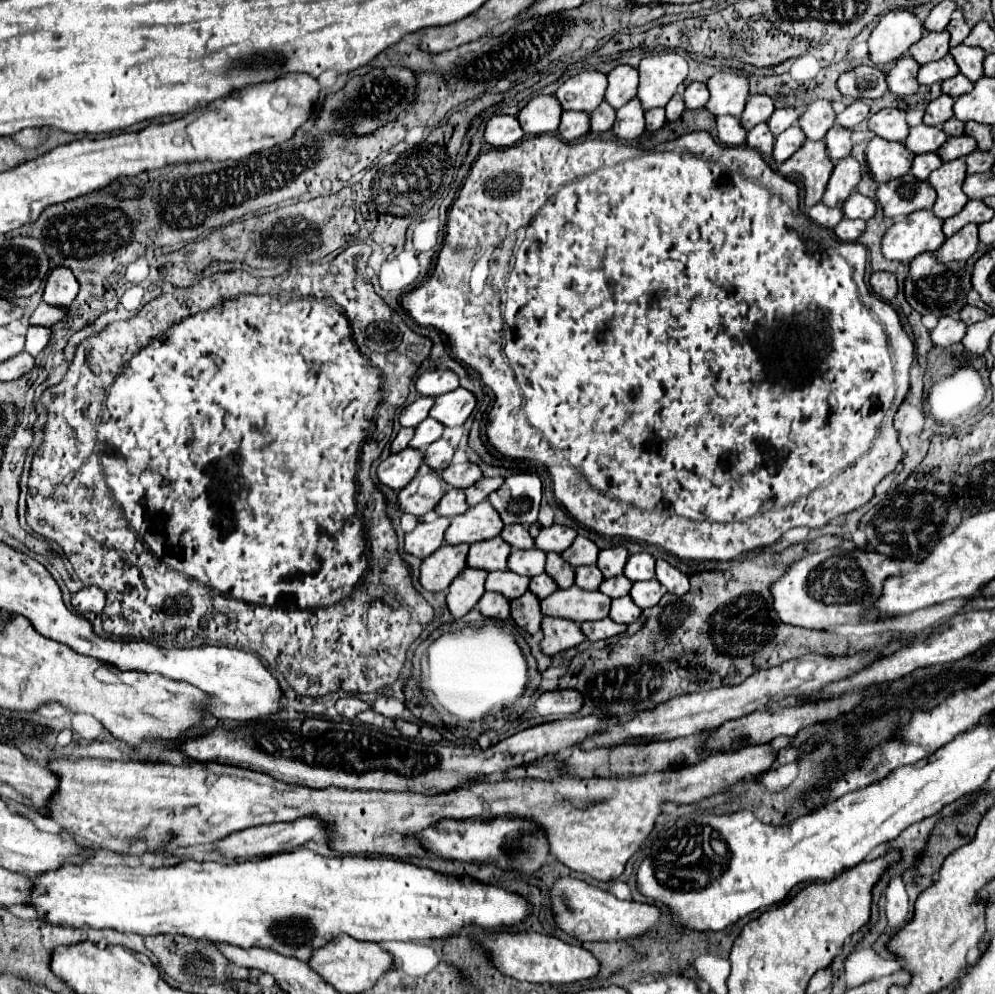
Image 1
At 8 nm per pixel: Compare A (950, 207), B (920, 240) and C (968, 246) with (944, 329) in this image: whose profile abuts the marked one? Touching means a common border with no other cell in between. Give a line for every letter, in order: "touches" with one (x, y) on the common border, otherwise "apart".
A: apart
B: apart
C: apart

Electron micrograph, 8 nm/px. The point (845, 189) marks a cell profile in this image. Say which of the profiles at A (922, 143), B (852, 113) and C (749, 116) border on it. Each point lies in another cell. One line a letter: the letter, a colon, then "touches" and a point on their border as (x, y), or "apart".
A: apart
B: apart
C: apart

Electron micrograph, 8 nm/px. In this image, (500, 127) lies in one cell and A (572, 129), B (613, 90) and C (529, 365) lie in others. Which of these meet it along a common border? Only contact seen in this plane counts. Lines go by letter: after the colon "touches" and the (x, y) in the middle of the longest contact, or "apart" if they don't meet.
A: apart
B: apart
C: touches (512, 145)

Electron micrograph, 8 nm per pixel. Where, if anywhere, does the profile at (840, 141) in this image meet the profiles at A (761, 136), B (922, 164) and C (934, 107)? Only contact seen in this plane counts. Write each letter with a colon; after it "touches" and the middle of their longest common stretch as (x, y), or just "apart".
A: apart
B: apart
C: apart

